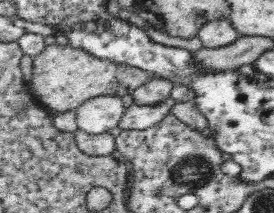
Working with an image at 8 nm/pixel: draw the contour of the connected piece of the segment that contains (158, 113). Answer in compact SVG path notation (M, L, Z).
M168 97L166 100L155 105L133 105L125 108L124 114L118 126L124 130L146 130L146 128L158 124L164 116L172 113L172 106L177 100Z

